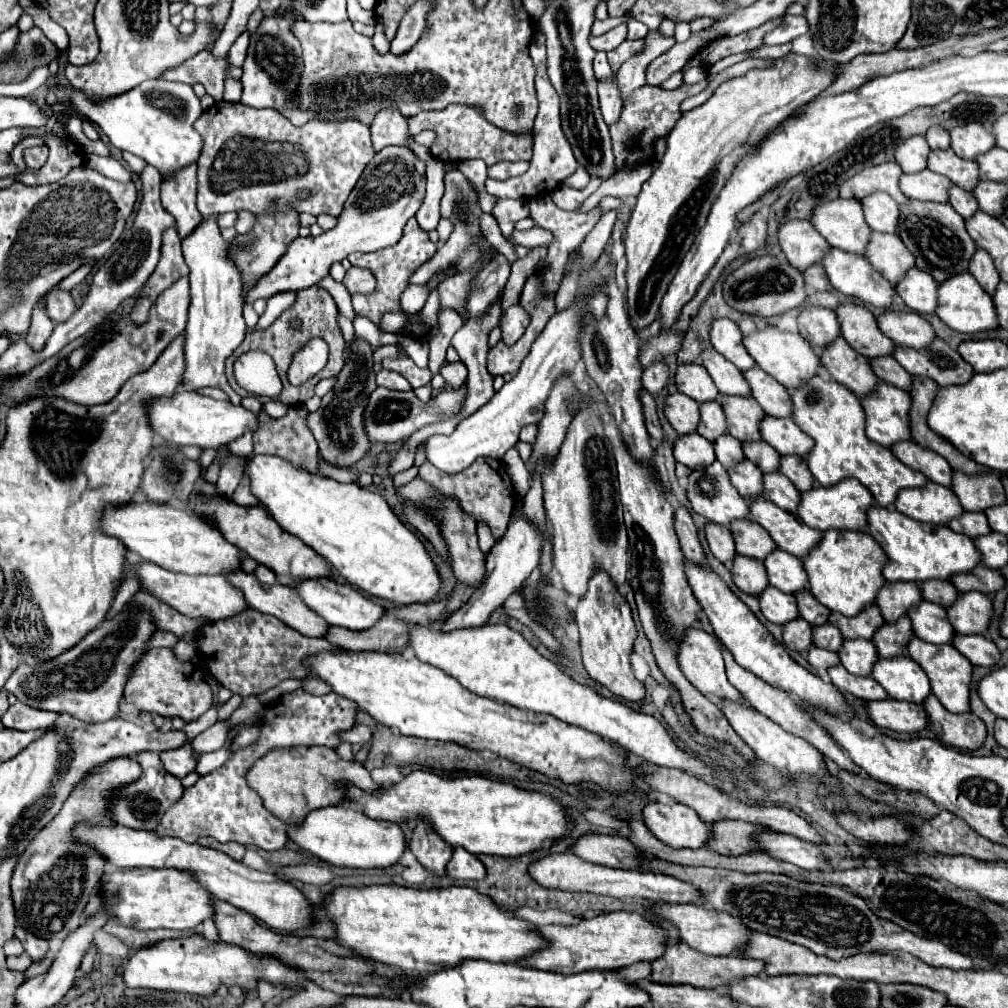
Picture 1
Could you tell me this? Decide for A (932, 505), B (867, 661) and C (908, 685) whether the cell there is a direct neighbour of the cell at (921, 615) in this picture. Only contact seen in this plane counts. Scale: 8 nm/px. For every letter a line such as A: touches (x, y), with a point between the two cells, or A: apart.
A: apart
B: apart
C: apart

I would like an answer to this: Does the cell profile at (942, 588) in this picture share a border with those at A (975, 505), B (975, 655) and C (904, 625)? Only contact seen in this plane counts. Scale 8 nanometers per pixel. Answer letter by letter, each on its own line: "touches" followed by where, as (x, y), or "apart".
A: apart
B: apart
C: apart

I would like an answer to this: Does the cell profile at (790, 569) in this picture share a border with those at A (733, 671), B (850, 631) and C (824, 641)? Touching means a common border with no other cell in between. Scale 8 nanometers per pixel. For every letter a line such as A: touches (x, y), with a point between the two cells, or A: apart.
A: apart
B: apart
C: apart

